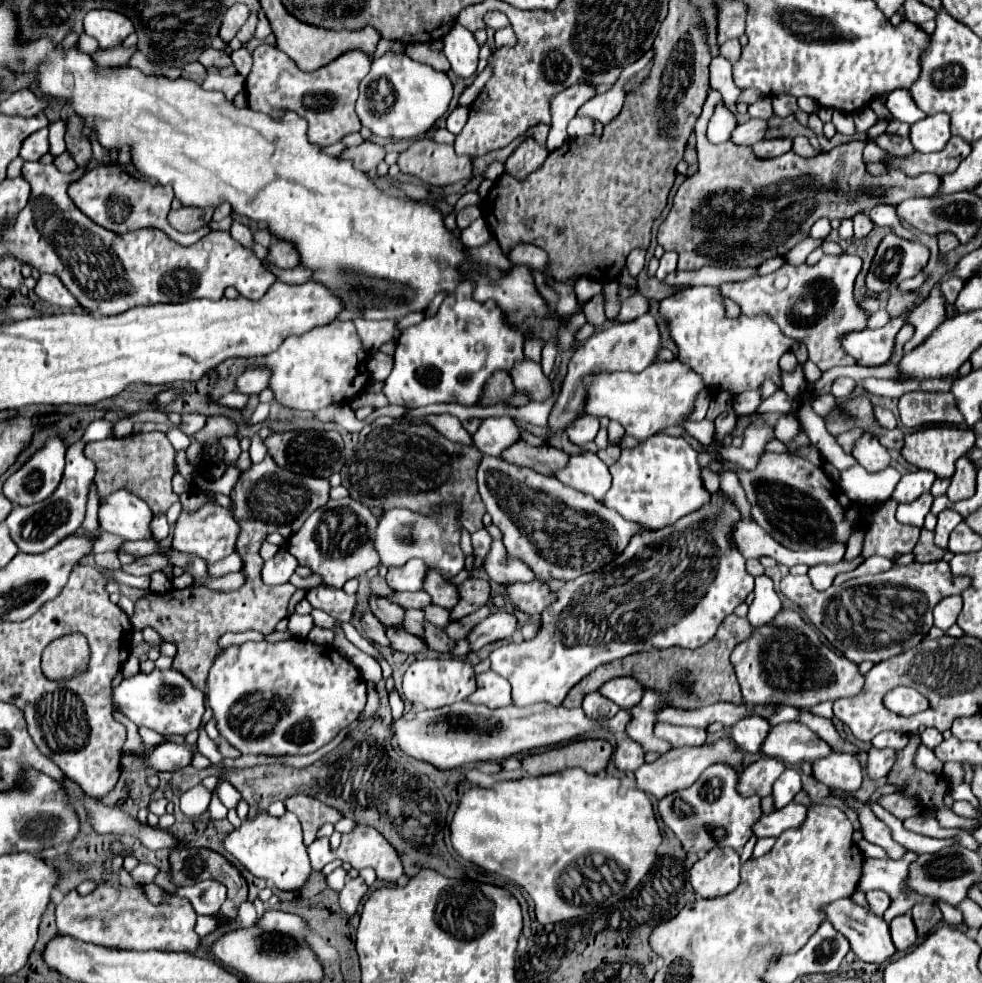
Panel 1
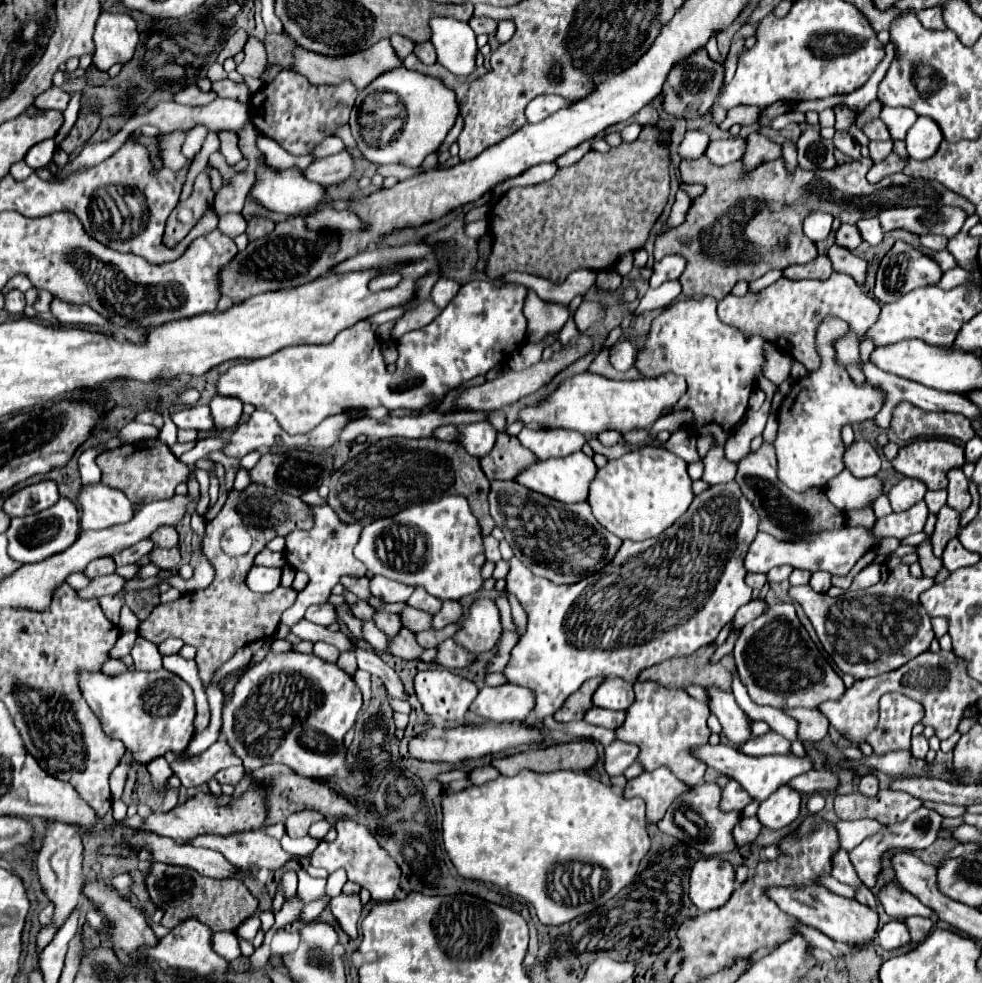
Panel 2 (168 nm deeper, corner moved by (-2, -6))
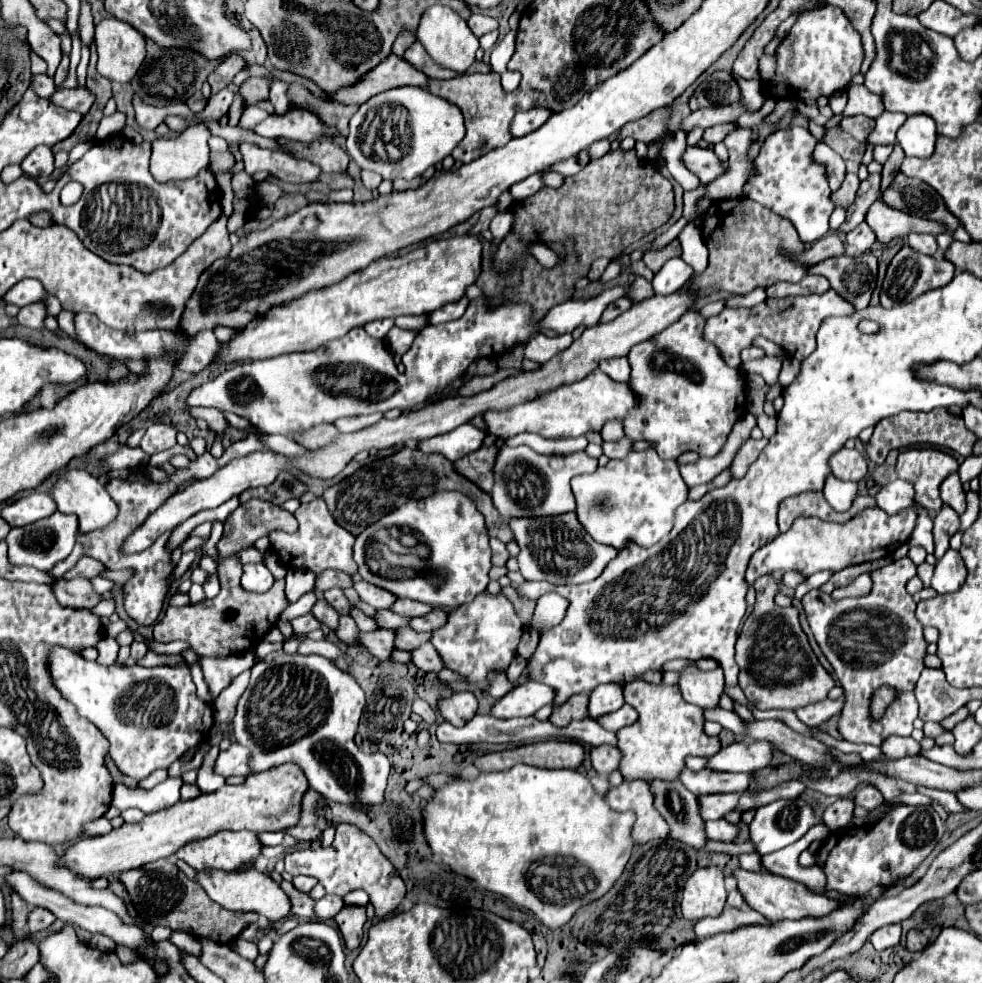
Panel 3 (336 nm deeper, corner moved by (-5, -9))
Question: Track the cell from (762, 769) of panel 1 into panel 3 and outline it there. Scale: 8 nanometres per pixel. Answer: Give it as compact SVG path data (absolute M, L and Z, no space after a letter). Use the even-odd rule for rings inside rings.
M709 794L709 796L699 796L701 804L701 816L703 820L719 820L725 818L729 812L735 810L735 804L739 802L739 794Z

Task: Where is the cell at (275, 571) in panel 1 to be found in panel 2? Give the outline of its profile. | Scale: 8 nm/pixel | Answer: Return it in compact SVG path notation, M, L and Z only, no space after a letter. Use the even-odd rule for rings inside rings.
M252 567L248 571L246 585L256 593L274 591L280 585L280 573L282 569L274 569L274 567Z

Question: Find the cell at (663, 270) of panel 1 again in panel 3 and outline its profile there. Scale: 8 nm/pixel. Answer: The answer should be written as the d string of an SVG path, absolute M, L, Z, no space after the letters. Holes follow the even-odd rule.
M671 258L655 274L651 284L657 296L667 296L683 288L691 276L693 276L693 268L689 264L685 264L681 258Z

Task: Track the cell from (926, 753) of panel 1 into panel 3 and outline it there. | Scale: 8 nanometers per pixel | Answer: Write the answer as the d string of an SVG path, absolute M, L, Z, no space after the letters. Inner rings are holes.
M901 558L895 560L875 572L871 572L873 578L873 590L863 596L863 598L843 598L843 600L833 600L829 594L821 592L821 590L811 590L803 596L803 608L807 614L807 622L813 630L813 636L817 640L817 644L821 646L825 658L831 662L839 684L845 688L845 698L847 704L839 716L839 732L843 734L845 740L849 742L867 742L873 746L881 746L883 738L887 736L911 736L913 732L913 720L917 718L917 700L913 696L913 688L915 682L921 674L921 670L925 668L923 658L927 656L927 640L923 638L923 626L919 624L919 620L915 618L915 600L911 598L911 594L905 590L905 584L909 582L909 578L913 578L913 562L909 558ZM873 652L883 652L881 660L877 664L869 664L861 660L861 654L873 654ZM881 684L889 684L893 688L897 688L897 700L887 708L885 716L879 722L873 722L869 718L869 700L873 690L877 690Z

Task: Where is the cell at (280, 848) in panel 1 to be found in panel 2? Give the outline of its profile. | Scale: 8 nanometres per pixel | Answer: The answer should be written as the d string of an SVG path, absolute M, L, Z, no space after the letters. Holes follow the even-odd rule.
M262 829L248 831L248 833L234 833L234 835L204 835L192 841L194 847L208 847L222 853L234 865L258 865L260 869L278 869L292 855L284 853L280 843L266 835Z

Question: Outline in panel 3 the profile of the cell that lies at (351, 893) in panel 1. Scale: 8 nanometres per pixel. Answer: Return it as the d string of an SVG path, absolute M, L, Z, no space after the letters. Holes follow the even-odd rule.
M343 906L335 916L335 922L343 934L345 946L355 950L363 940L363 926L367 922L363 906Z

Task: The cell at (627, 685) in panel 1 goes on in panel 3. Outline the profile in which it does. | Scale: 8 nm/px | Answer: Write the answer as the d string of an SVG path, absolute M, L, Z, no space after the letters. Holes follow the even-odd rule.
M603 684L589 694L589 716L599 718L603 714L615 712L625 704L621 684Z

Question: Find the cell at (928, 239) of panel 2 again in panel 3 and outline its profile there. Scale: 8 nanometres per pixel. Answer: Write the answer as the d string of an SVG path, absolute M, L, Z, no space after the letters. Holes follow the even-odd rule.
M909 234L907 242L917 252L923 252L923 254L929 254L929 256L933 256L937 252L937 240L931 234Z

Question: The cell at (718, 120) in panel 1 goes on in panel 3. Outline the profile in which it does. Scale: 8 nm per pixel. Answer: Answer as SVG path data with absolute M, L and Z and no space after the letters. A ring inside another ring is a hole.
M677 130L663 142L661 154L667 162L667 170L671 172L671 176L683 186L683 190L691 190L691 188L697 188L699 178L693 172L687 172L683 168L685 150L687 150L687 134L683 130Z

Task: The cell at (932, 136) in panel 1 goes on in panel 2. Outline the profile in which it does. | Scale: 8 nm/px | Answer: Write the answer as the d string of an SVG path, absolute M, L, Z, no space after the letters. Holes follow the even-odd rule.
M918 117L918 121L908 129L906 133L906 149L910 159L928 159L932 153L936 153L940 141L942 141L940 127L930 117Z

